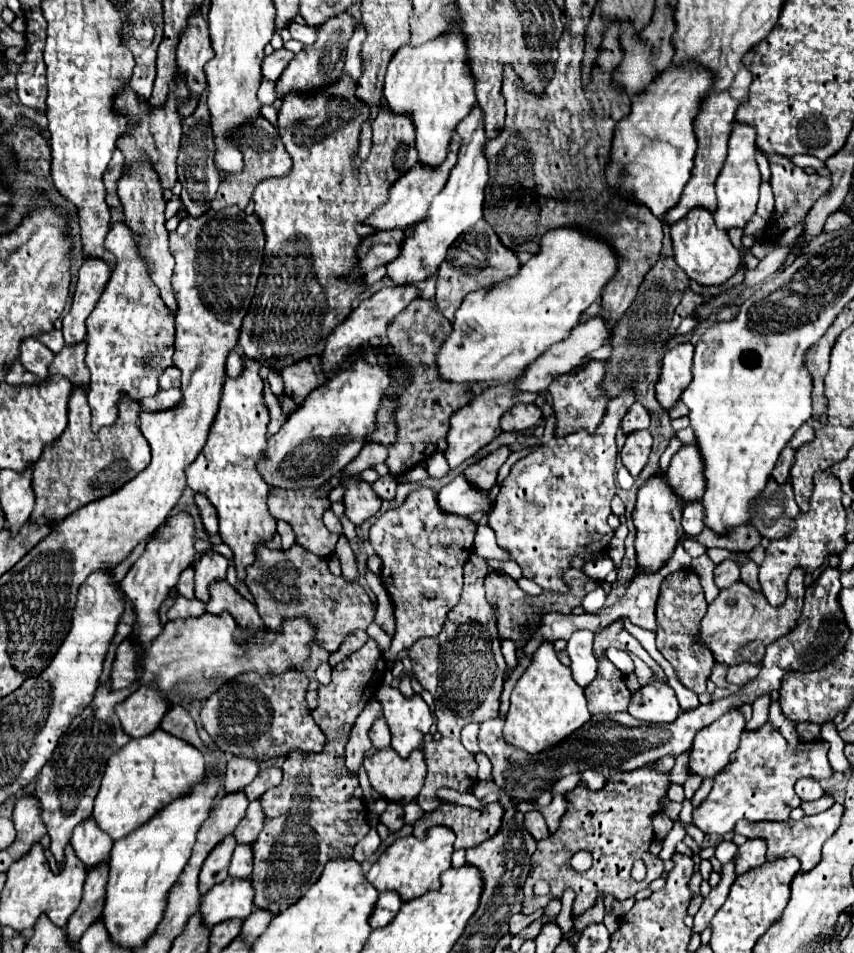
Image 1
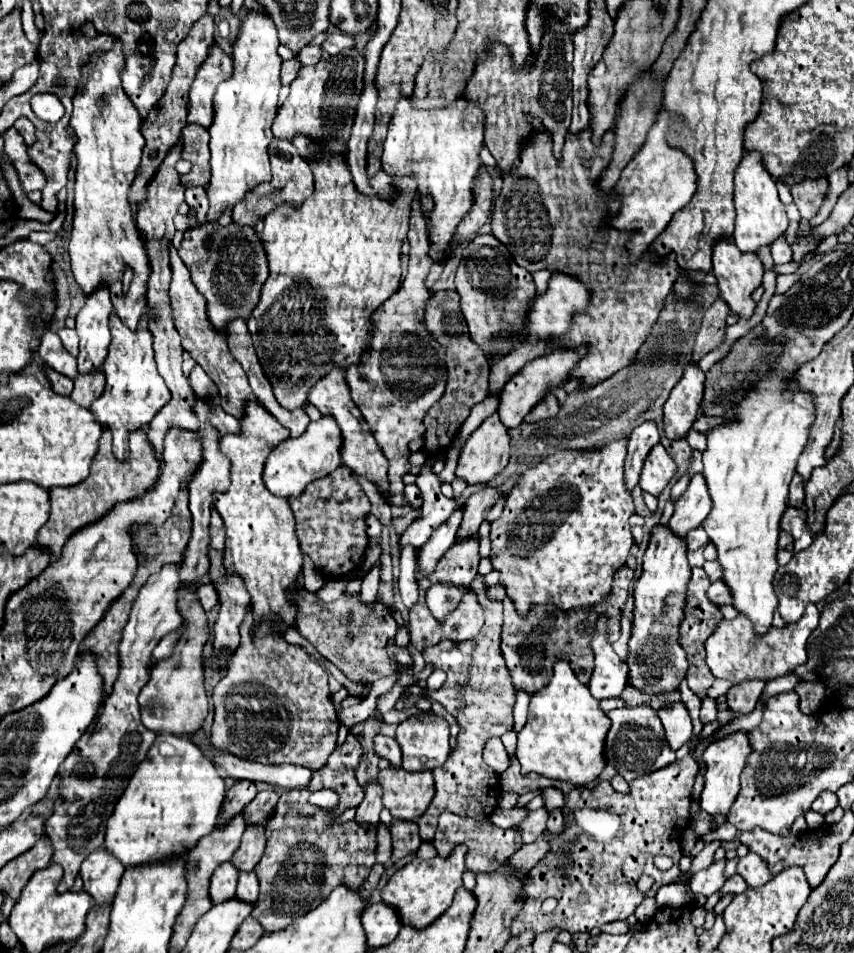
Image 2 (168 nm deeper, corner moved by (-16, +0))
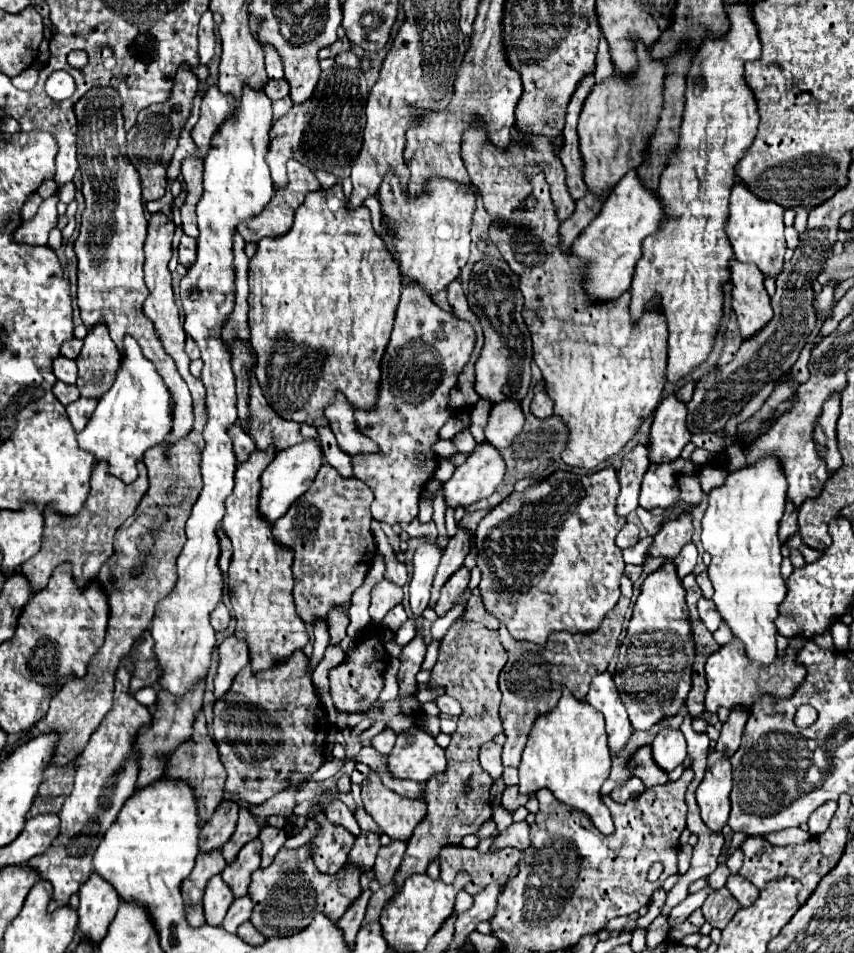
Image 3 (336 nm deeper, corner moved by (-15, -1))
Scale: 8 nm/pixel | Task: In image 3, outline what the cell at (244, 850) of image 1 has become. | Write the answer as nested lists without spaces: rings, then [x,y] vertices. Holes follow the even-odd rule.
[[[249,894],[243,896],[243,898],[235,898],[229,912],[227,912],[227,916],[225,916],[225,920],[223,920],[223,928],[227,932],[235,934],[239,924],[243,924],[251,918],[251,912],[253,912],[253,902],[251,902]]]

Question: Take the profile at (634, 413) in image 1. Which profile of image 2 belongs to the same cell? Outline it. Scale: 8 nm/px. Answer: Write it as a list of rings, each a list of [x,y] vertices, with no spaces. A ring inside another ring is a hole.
[[[644,421],[642,425],[638,425],[630,439],[628,439],[628,455],[626,455],[626,463],[624,463],[624,487],[628,493],[634,491],[634,487],[640,481],[640,473],[642,473],[642,465],[644,459],[648,457],[650,449],[660,441],[660,433],[654,421]]]

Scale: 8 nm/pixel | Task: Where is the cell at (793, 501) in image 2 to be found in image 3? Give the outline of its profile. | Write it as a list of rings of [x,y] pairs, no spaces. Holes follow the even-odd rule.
[[[787,502],[785,506],[785,514],[781,518],[779,524],[779,540],[785,542],[789,536],[793,536],[797,532],[797,508],[791,506],[791,502]]]

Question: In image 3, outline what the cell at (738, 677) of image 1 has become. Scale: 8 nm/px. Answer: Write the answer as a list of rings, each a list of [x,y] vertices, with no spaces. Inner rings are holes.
[[[729,710],[729,718],[721,728],[721,736],[717,740],[717,750],[725,752],[725,754],[733,754],[739,748],[747,718],[749,718],[751,710]]]

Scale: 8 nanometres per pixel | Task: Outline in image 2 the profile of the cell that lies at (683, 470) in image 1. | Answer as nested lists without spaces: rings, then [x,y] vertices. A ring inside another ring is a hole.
[[[694,475],[686,493],[678,499],[674,507],[674,515],[668,521],[668,527],[674,535],[686,537],[688,531],[702,525],[704,517],[708,517],[712,507],[712,499],[708,497],[708,489],[704,485],[702,475]]]

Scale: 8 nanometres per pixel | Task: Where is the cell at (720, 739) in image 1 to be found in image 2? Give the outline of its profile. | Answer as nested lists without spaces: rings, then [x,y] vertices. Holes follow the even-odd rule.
[[[744,731],[740,733],[732,733],[732,737],[722,737],[718,741],[714,741],[702,755],[704,763],[706,763],[706,775],[704,775],[704,791],[700,795],[700,807],[710,813],[710,815],[726,815],[728,809],[732,807],[732,801],[736,799],[738,791],[740,791],[740,773],[746,765],[746,757],[748,757],[750,749],[748,749],[748,737]]]

